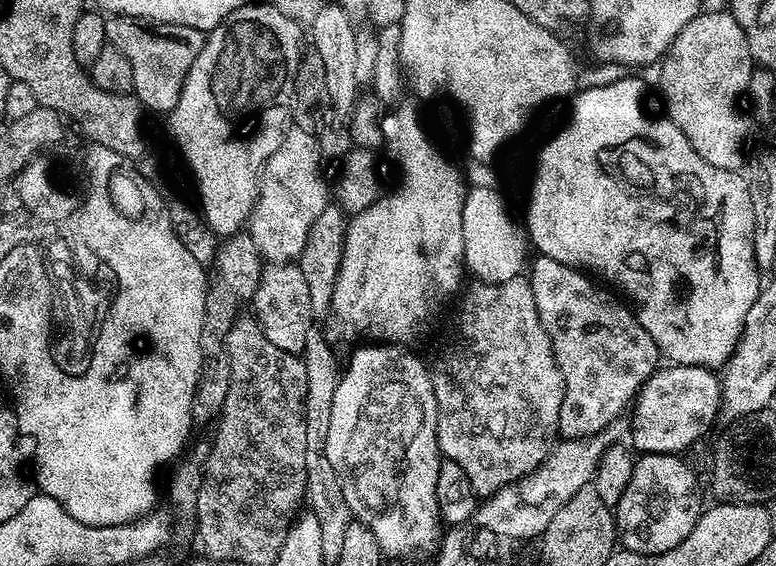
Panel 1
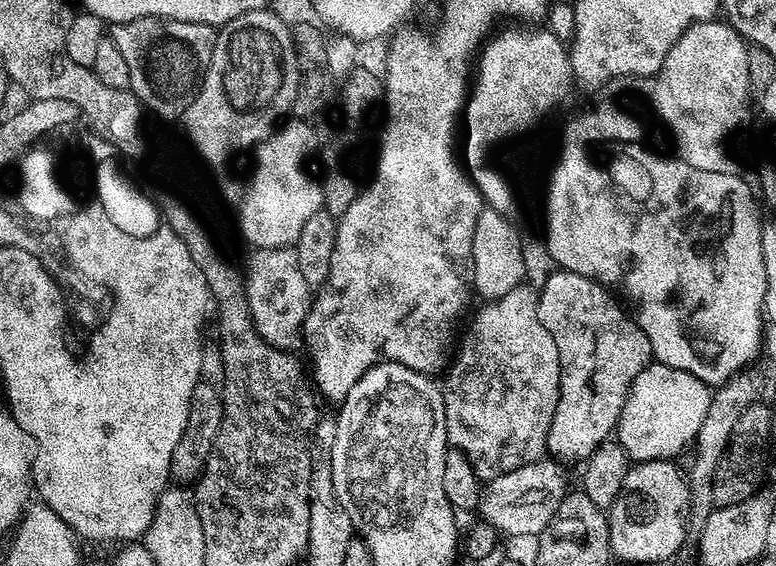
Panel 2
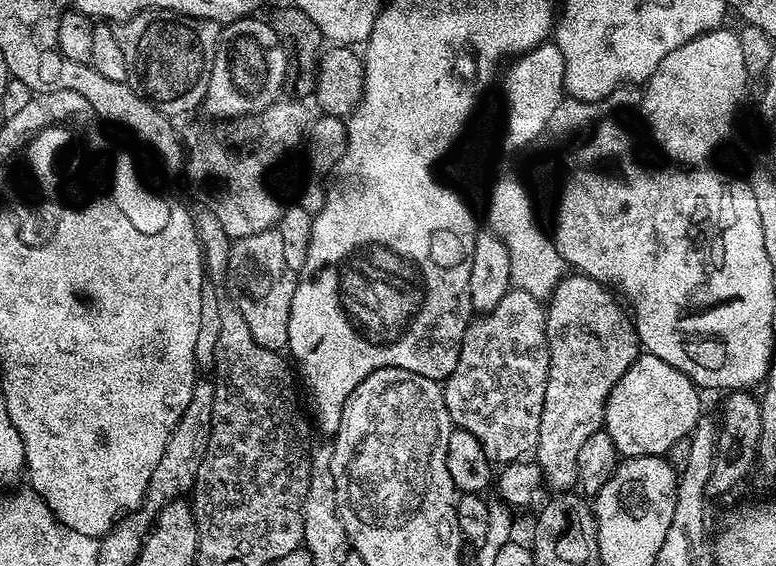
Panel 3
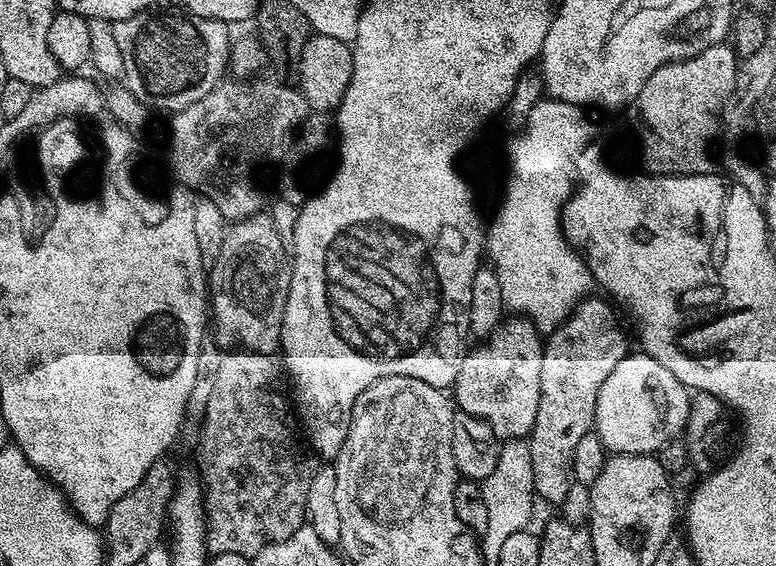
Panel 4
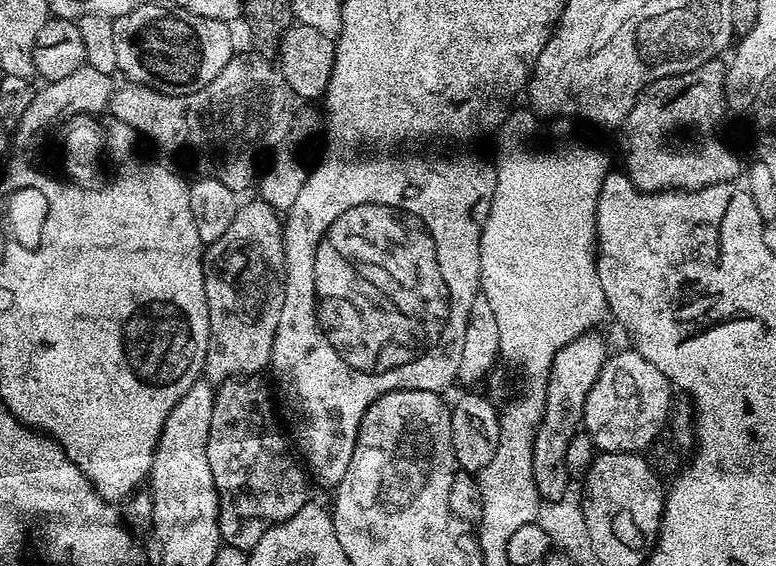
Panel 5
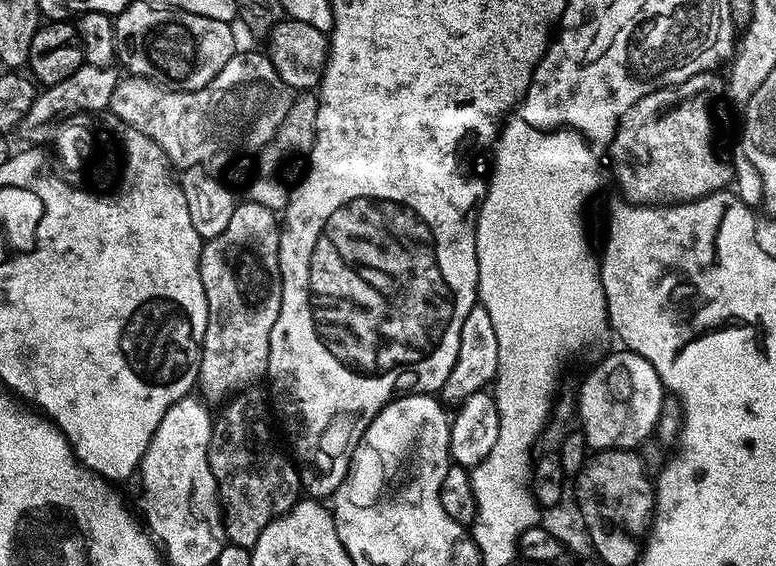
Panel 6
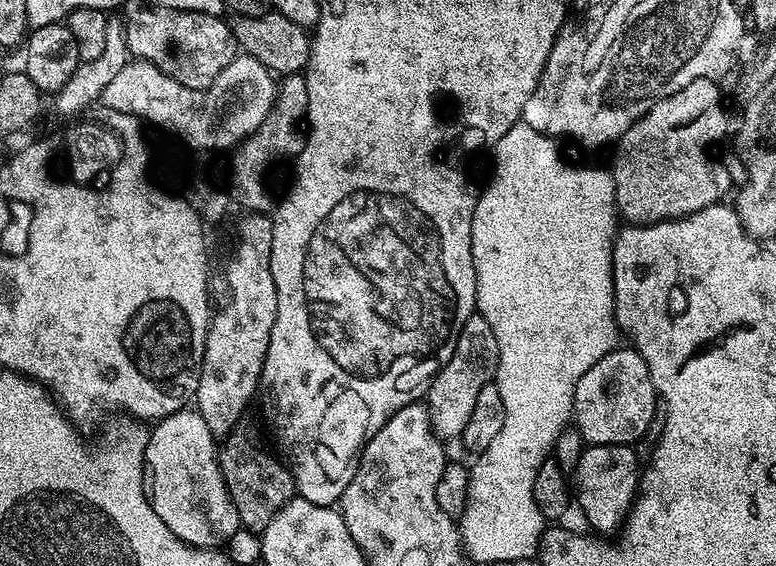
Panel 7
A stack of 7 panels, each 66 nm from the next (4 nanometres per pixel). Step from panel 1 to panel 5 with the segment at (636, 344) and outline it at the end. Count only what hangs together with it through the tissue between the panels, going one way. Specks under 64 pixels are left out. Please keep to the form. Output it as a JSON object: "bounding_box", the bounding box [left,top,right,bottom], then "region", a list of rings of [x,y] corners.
{"bounding_box":[533,330,610,502],"region":[[[596,330],[584,332],[566,346],[562,346],[549,371],[545,410],[533,442],[534,486],[544,502],[558,502],[566,493],[570,479],[566,470],[566,446],[570,446],[572,433],[577,431],[578,425],[584,419],[586,394],[590,394],[590,386],[594,386],[610,355],[607,342],[598,333]]]}

